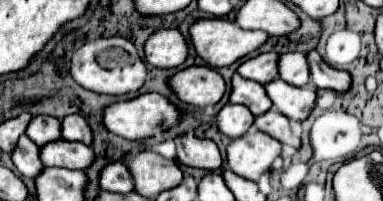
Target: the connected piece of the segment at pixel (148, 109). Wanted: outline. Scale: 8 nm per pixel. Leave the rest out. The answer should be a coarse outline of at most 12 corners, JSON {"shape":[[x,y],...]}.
{"shape":[[160,93],[102,109],[106,129],[132,141],[174,125],[180,111]]}

